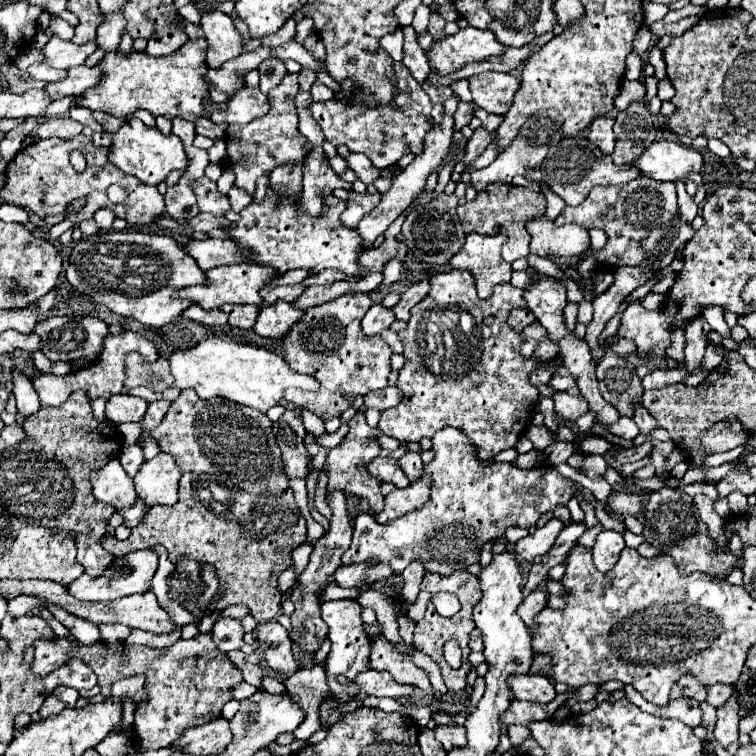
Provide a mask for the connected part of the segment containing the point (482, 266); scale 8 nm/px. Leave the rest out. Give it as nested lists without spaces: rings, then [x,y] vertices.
[[[469,233],[463,247],[447,261],[451,269],[469,271],[475,277],[477,295],[487,297],[497,283],[509,283],[511,265],[503,261],[499,247],[505,243],[505,235],[479,235]]]

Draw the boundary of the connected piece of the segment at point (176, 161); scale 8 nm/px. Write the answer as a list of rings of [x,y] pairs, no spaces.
[[[131,117],[125,121],[125,125],[113,135],[113,143],[109,147],[109,161],[113,165],[117,165],[121,171],[125,171],[127,175],[135,175],[139,181],[143,181],[145,185],[159,185],[161,181],[165,181],[165,177],[173,171],[173,169],[187,169],[187,155],[183,151],[183,143],[177,135],[161,135],[155,127],[145,127],[143,121]]]

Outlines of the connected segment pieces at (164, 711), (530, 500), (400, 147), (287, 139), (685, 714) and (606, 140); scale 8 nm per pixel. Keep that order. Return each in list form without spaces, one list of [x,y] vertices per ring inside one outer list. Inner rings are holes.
[[[199,633],[193,639],[179,639],[167,649],[105,641],[99,641],[91,647],[83,647],[71,643],[69,639],[39,639],[35,643],[33,671],[37,675],[47,675],[73,657],[79,657],[95,671],[95,675],[99,677],[99,685],[113,685],[123,677],[145,675],[145,689],[149,693],[149,701],[141,703],[135,711],[135,739],[137,745],[143,749],[163,749],[177,741],[187,727],[203,725],[211,719],[217,719],[221,715],[223,705],[233,699],[233,687],[243,681],[241,671],[225,659],[225,653],[215,647],[209,633]]]
[[[453,427],[435,433],[433,453],[435,459],[425,465],[423,473],[433,477],[429,501],[421,509],[387,525],[379,525],[371,515],[359,515],[355,519],[351,547],[343,555],[343,565],[367,563],[377,557],[379,563],[387,563],[395,573],[401,573],[413,559],[421,559],[427,571],[451,575],[457,569],[479,563],[483,543],[503,537],[507,527],[517,525],[529,529],[543,513],[553,511],[557,503],[567,505],[575,495],[571,489],[573,481],[549,465],[529,471],[517,469],[511,463],[483,467],[475,457],[471,439]]]
[[[393,63],[397,93],[395,103],[385,103],[379,107],[367,107],[365,103],[351,103],[351,99],[313,103],[311,113],[321,125],[325,139],[333,145],[347,145],[353,153],[363,153],[371,159],[377,169],[393,167],[403,155],[419,155],[423,151],[425,133],[441,119],[443,107],[433,105],[423,87],[411,77],[403,63]]]
[[[287,73],[285,79],[269,91],[271,99],[271,111],[255,119],[247,125],[229,125],[225,133],[225,143],[227,143],[227,163],[231,171],[237,175],[235,185],[245,189],[247,193],[255,191],[255,181],[257,177],[273,171],[277,165],[285,165],[289,161],[301,163],[305,159],[305,143],[307,139],[299,133],[297,129],[297,107],[295,107],[295,95],[299,91],[299,81],[295,73]]]
[[[625,687],[625,697],[637,705],[641,711],[645,713],[651,713],[651,715],[661,716],[664,718],[677,719],[677,721],[683,721],[685,725],[689,727],[697,727],[701,725],[701,709],[699,709],[699,703],[693,701],[693,699],[674,699],[665,706],[653,705],[649,701],[645,701],[639,691],[635,691],[633,687]]]
[[[599,117],[591,123],[587,139],[591,139],[591,143],[595,143],[605,155],[613,153],[613,145],[615,145],[615,135],[613,135],[613,119],[611,117]]]

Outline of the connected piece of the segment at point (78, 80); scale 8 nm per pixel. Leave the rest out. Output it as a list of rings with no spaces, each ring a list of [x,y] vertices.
[[[87,65],[71,67],[71,69],[67,69],[67,77],[63,81],[47,83],[45,91],[49,93],[51,101],[67,97],[67,95],[81,95],[85,89],[99,83],[101,75],[103,73],[99,71],[99,67],[87,67]]]

